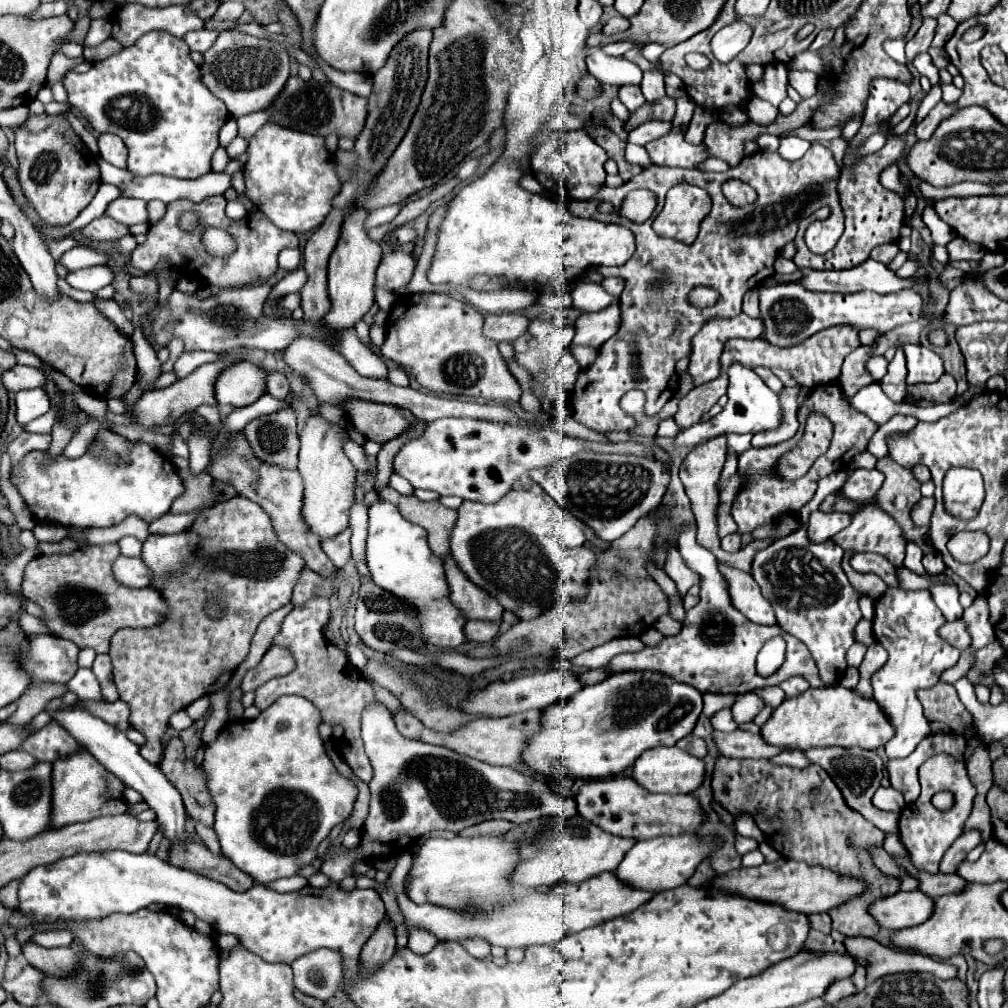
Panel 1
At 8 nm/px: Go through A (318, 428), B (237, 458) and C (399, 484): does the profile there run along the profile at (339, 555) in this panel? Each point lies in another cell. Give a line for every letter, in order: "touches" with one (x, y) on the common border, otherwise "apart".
A: touches (336, 536)
B: touches (328, 557)
C: apart

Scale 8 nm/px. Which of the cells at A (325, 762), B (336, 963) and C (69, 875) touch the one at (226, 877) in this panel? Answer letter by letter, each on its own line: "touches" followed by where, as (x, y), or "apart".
A: touches (239, 867)
B: apart
C: touches (210, 878)

